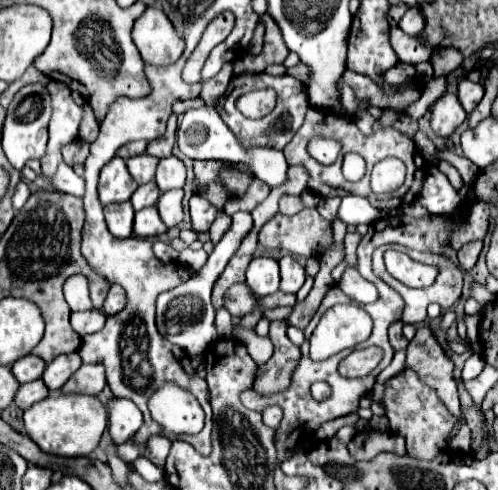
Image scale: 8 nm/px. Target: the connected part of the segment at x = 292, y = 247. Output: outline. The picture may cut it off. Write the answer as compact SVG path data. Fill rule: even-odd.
M302 209L292 217L278 213L260 229L258 243L270 249L286 249L294 255L320 257L332 245L332 225L316 209Z

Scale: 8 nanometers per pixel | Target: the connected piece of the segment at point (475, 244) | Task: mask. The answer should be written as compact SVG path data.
M472 241L472 243L464 245L460 249L460 253L458 253L460 267L464 267L464 271L470 271L476 265L476 261L478 261L480 251L482 251L482 241Z

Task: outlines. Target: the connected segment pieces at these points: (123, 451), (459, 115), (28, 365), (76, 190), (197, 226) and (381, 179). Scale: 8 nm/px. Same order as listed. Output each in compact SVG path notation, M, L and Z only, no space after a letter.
M128 439L128 441L122 443L122 445L118 445L118 455L128 464L131 464L138 457L142 456L144 451L145 447L137 445L132 439Z
M444 93L434 105L432 105L432 129L440 137L448 137L454 133L458 125L466 119L466 111L458 101L458 95L454 93Z
M26 355L22 359L18 359L14 365L12 365L12 373L16 375L16 379L20 383L28 383L28 381L36 381L42 377L44 373L44 367L46 363L36 357L36 355Z
M60 165L54 177L54 187L58 191L70 193L74 197L84 197L84 179L78 177L70 165Z
M192 195L190 197L190 217L192 217L192 229L196 233L206 233L212 221L216 219L216 207L208 199L200 195Z
M396 157L378 162L372 170L372 191L374 193L388 193L396 191L404 183L404 163Z

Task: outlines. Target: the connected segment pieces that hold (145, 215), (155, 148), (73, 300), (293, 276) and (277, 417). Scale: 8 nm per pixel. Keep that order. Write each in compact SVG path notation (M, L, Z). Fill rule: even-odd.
M156 207L136 211L136 217L134 217L134 235L136 237L154 239L154 237L158 237L158 235L162 235L166 231L168 231L168 227L160 219Z
M172 115L172 117L168 119L168 129L166 129L166 133L164 133L160 139L148 143L146 153L148 153L148 155L154 155L154 157L170 157L174 143L176 143L176 115Z
M72 275L64 283L64 297L66 297L66 303L70 305L72 311L94 309L92 299L90 299L90 291L88 291L88 279L84 275Z
M282 257L280 259L280 289L284 293L298 293L298 289L304 285L306 271L294 257Z
M272 405L272 407L268 407L264 413L262 413L262 421L268 425L268 427L278 427L280 425L280 421L282 421L282 415L284 415L284 411L280 411L278 409L278 405Z

